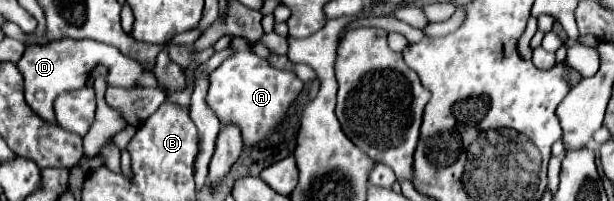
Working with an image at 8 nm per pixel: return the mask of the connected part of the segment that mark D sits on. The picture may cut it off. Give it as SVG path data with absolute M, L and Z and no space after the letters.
M56 40L50 44L36 44L36 46L26 46L22 58L16 62L20 74L24 76L24 96L26 104L48 124L54 122L54 112L52 112L52 102L60 92L66 90L76 90L82 88L88 80L88 74L96 68L96 64L104 64L110 72L106 76L109 86L132 88L132 86L156 86L156 78L150 72L144 72L140 64L136 64L132 58L126 58L120 54L118 48L112 48L110 44L102 44L96 40Z

